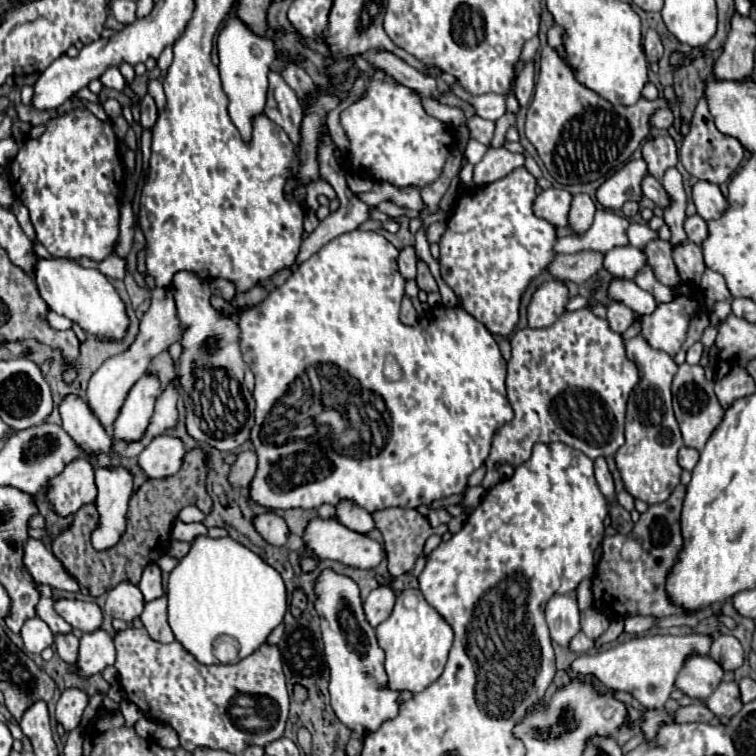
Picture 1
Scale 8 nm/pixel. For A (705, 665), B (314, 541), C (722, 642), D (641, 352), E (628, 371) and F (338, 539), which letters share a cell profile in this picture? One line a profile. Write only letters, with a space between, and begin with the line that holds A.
A
B F
C
D
E

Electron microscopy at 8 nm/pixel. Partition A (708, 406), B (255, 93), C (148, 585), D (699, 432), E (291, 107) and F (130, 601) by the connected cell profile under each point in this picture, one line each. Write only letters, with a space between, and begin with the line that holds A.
A D
B
C
E
F

